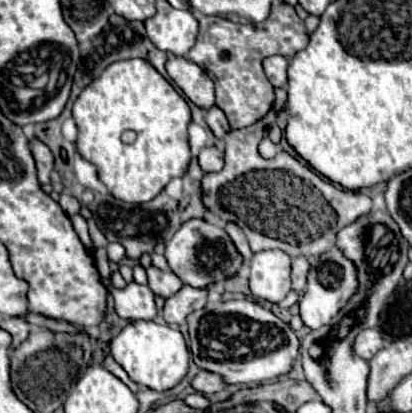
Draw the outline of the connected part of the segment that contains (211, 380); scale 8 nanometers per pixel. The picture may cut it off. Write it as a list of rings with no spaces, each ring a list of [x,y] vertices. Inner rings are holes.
[[[199,371],[191,385],[193,385],[195,391],[199,391],[203,395],[211,395],[211,393],[223,391],[227,387],[227,383],[223,383],[223,377],[221,375],[215,375],[211,371]]]

